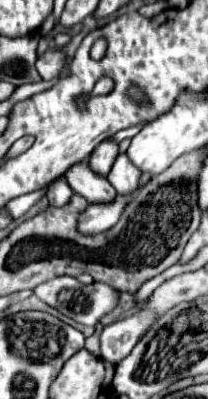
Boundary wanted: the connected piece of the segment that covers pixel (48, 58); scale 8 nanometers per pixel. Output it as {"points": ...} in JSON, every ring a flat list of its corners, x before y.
{"points":[[46,50,42,56,36,60,36,68,40,68,42,80,52,80,60,74,62,66,66,64,66,54,64,50]]}

